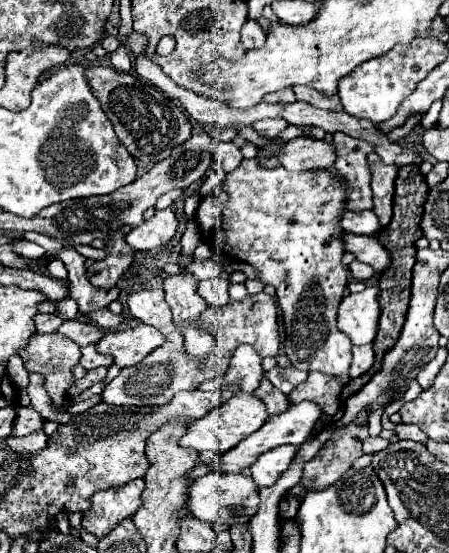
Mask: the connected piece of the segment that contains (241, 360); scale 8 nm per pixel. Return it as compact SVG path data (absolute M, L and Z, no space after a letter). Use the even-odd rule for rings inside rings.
M244 344L234 352L228 370L222 374L222 388L238 386L240 392L254 394L254 390L260 386L262 372L264 370L260 366L260 356L256 350Z

